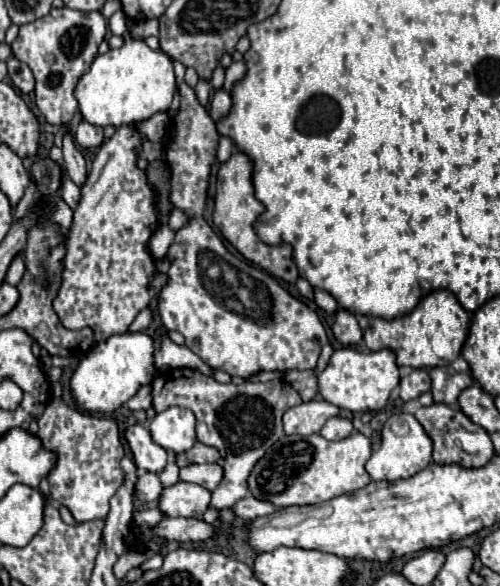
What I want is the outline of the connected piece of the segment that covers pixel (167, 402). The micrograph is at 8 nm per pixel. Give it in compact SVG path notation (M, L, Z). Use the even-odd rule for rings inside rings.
M170 368L160 372L152 382L152 406L162 412L170 406L190 408L196 416L196 438L202 444L218 448L224 458L224 480L212 492L212 508L224 510L246 496L248 476L254 464L282 436L282 414L296 404L296 390L282 380L220 384L190 368Z

